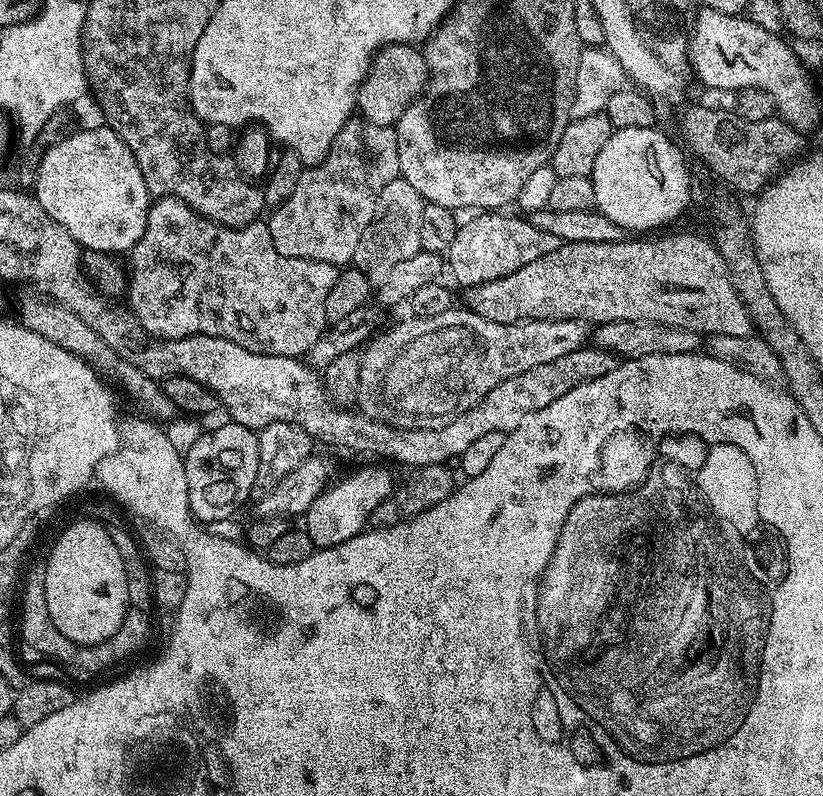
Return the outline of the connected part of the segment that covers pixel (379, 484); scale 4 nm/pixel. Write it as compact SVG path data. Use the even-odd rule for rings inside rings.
M360 468L353 476L338 481L333 488L332 485L325 487L306 513L306 531L313 545L316 548L329 548L365 531L374 506L392 495L393 491L394 479L384 468Z

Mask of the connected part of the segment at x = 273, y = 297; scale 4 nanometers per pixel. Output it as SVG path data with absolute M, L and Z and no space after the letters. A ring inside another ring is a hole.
M161 196L153 199L148 206L146 228L142 230L142 238L132 248L126 260L126 301L137 322L148 331L150 336L159 336L161 340L177 340L187 336L221 336L230 342L238 342L238 346L246 346L251 352L261 352L271 356L303 357L318 342L318 338L326 330L326 294L330 294L330 286L334 286L338 275L337 265L317 260L302 258L286 258L274 250L274 242L270 238L267 223L247 224L244 228L228 228L224 224L216 224L198 215L193 208L186 206L175 196Z

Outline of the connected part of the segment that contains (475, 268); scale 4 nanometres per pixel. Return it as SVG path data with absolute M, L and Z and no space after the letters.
M488 210L476 214L473 220L459 225L456 237L446 253L446 268L452 271L454 279L464 288L472 288L487 280L506 278L506 274L514 274L514 270L522 270L530 262L534 262L541 254L540 240L542 234L536 229L531 219L520 216L503 216L500 210Z

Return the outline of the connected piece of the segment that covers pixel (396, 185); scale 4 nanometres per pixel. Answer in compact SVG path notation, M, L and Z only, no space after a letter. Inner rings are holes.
M402 178L391 180L382 186L382 194L378 194L378 202L374 210L374 218L370 226L362 234L358 242L358 250L354 250L352 264L370 282L379 282L393 269L393 265L411 258L421 252L420 239L418 238L418 222L422 218L425 201Z

